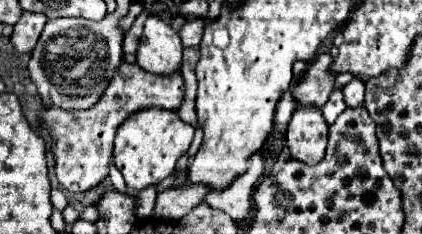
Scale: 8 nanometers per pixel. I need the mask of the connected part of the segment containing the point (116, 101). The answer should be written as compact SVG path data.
M120 64L110 76L110 84L106 84L106 92L102 92L98 104L88 110L62 110L46 106L38 124L52 138L52 154L54 154L54 174L62 188L70 194L80 194L98 186L110 170L112 162L112 146L118 126L134 112L144 108L164 108L178 110L184 98L184 80L180 74L174 76L154 76L142 70L138 64Z

